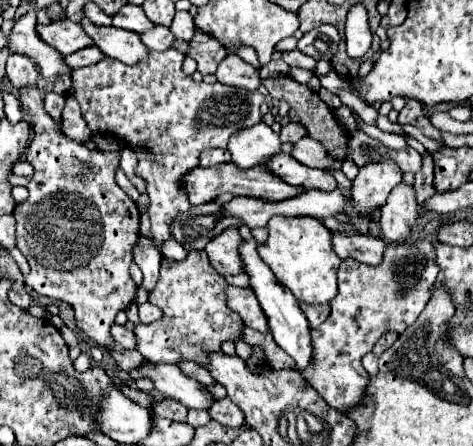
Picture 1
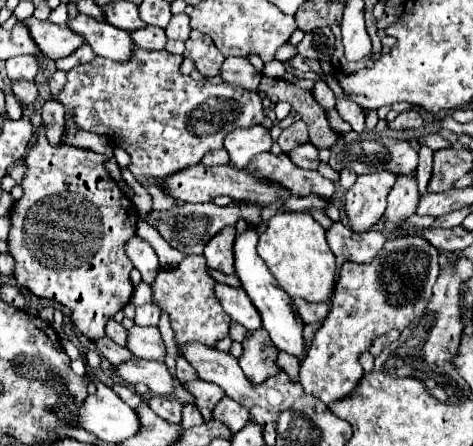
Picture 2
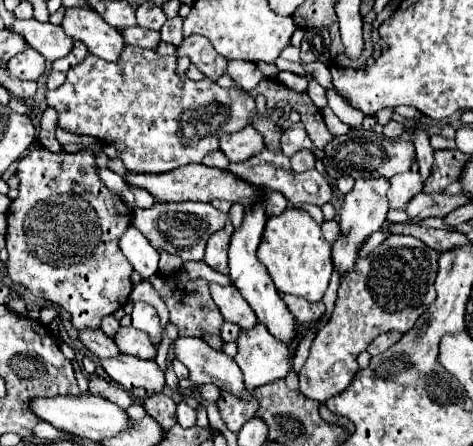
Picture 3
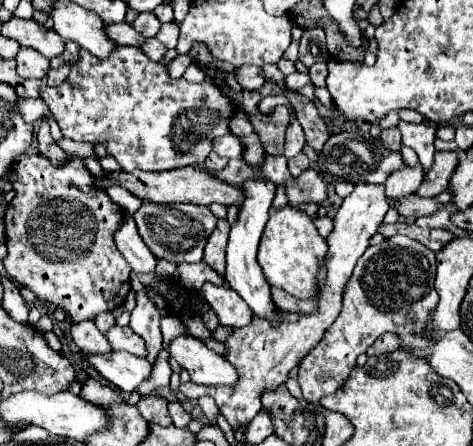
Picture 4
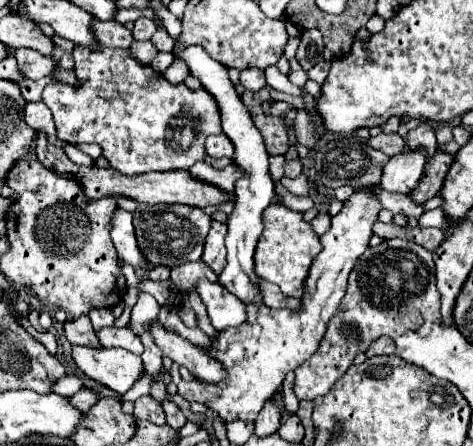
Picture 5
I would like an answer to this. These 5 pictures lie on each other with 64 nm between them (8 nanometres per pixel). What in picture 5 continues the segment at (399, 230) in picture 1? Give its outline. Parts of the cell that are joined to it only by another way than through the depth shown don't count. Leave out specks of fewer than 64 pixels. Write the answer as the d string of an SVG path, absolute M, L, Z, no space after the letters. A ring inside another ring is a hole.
M426 150L398 152L382 168L382 188L388 192L412 192L426 166Z

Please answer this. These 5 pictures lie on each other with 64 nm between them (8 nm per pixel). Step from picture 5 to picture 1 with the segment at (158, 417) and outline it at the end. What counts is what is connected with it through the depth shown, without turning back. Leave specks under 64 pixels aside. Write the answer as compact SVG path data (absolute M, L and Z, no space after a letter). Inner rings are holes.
M162 398L162 400L156 400L152 410L158 414L158 416L164 416L168 420L174 420L174 422L186 422L186 408L184 404L172 400L172 398Z

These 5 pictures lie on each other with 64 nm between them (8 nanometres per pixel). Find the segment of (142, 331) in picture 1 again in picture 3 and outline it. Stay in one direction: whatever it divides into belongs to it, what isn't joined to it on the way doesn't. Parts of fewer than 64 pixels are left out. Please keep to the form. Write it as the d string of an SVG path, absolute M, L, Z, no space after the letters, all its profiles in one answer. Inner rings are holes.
M156 274L150 284L160 292L162 300L166 302L168 310L170 310L170 320L172 324L178 326L180 336L202 336L202 332L210 332L210 334L220 334L220 326L224 322L224 318L220 316L220 310L216 308L216 304L212 304L212 298L208 296L208 284L204 280L196 280L196 282L188 282L184 274L180 276L162 276ZM132 326L118 328L112 340L124 354L132 354L132 356L146 358L146 360L156 356L156 348L152 348L152 342L144 336L144 332L136 332Z

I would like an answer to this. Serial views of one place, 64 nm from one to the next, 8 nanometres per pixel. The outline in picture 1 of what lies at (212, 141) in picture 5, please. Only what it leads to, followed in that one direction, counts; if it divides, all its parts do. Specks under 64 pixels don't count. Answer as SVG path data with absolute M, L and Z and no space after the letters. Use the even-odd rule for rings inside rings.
M260 122L252 128L240 128L234 132L228 140L228 150L238 168L252 168L280 152L280 138L270 126Z

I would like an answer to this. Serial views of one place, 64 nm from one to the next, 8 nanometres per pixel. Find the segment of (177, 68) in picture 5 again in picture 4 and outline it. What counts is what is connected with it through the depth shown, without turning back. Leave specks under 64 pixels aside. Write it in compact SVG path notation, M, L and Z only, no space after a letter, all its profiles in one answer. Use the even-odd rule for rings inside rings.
M176 56L172 62L170 62L170 66L168 66L168 74L170 74L170 78L172 80L176 80L176 78L182 78L182 74L186 72L186 68L190 66L190 58L188 56Z

